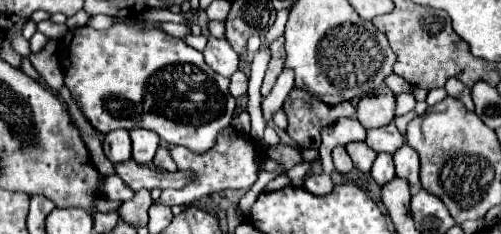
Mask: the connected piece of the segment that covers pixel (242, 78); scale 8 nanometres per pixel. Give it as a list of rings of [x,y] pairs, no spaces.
[[[235,72],[231,76],[231,84],[229,84],[229,92],[233,98],[239,98],[247,92],[247,76],[243,72]]]

